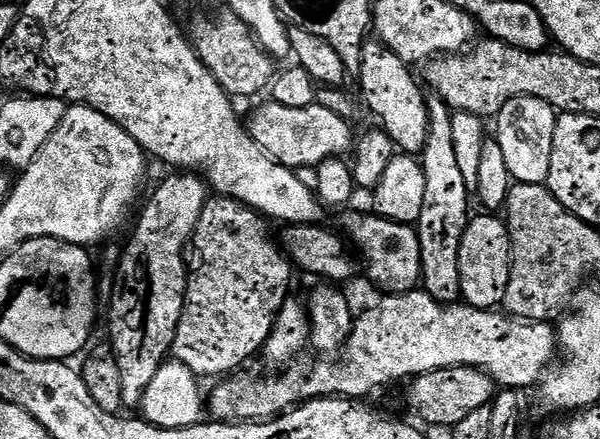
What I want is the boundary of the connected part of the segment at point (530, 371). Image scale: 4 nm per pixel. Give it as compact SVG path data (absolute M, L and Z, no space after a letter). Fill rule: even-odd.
M413 291L411 293L402 293L399 295L384 295L381 296L381 301L377 303L373 309L368 309L364 314L357 316L352 323L352 333L348 337L348 341L344 344L342 350L342 358L344 362L341 365L335 365L335 360L332 359L316 359L311 365L308 361L302 361L303 359L296 359L291 362L283 370L285 372L281 377L255 377L252 373L244 373L248 371L240 371L235 375L228 375L223 378L212 389L212 394L207 394L206 397L206 409L210 414L211 420L214 421L267 421L273 417L280 416L281 413L288 412L289 409L303 405L305 401L311 401L317 397L338 397L341 396L345 399L364 399L367 393L372 393L375 389L380 389L383 385L388 385L391 381L400 381L405 379L411 379L413 377L421 377L423 373L429 373L435 369L445 369L446 367L454 367L455 365L469 365L475 369L482 369L497 386L506 389L519 389L521 391L527 390L527 385L535 386L537 382L543 378L546 370L553 364L554 358L558 353L558 335L553 329L553 326L547 321L523 321L521 317L513 317L504 311L493 311L491 309L476 309L473 305L467 303L441 303L435 301L429 293L423 291Z

